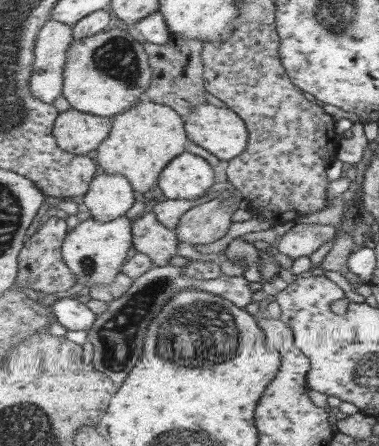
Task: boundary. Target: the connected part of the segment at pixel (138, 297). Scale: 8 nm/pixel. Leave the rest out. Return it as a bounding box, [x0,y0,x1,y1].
[88,266,253,387]

